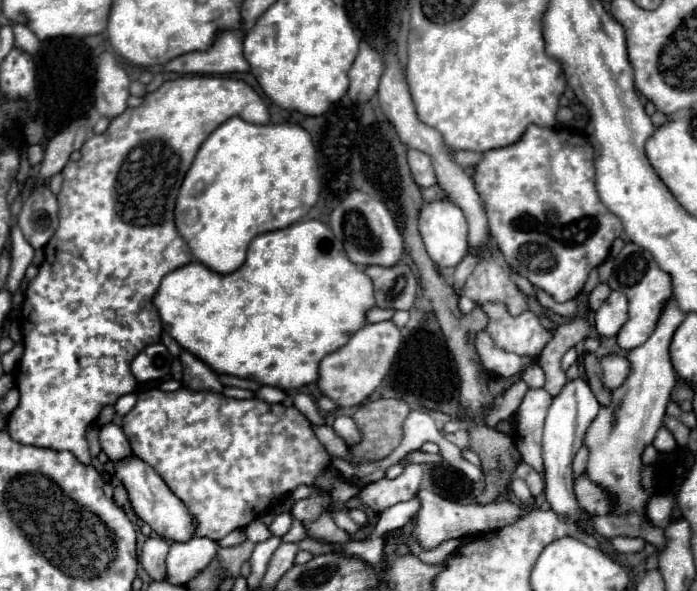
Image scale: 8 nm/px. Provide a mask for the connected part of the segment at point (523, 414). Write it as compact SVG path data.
M529 390L517 408L517 450L521 460L529 464L539 474L543 472L543 458L541 458L541 434L545 414L551 404L551 394L545 390Z

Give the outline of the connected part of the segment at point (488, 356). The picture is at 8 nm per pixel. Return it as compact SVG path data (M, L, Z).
M485 332L477 334L475 346L477 346L477 352L481 356L483 368L495 376L502 375L503 378L508 378L523 372L531 364L529 358L519 358L517 354L509 354L505 350L495 348L493 342L491 342L491 338Z

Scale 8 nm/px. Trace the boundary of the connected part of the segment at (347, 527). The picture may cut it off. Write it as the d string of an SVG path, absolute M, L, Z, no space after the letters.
M337 512L337 514L333 514L333 520L335 520L335 524L337 524L341 530L345 530L345 532L349 532L349 534L353 534L353 532L359 528L359 524L355 524L355 522L347 516L347 512Z

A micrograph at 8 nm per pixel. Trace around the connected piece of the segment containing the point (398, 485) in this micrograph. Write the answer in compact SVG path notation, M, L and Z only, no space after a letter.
M405 466L405 474L397 478L383 478L377 482L369 482L357 494L357 498L375 512L385 512L393 504L411 500L417 496L421 486L425 466Z

